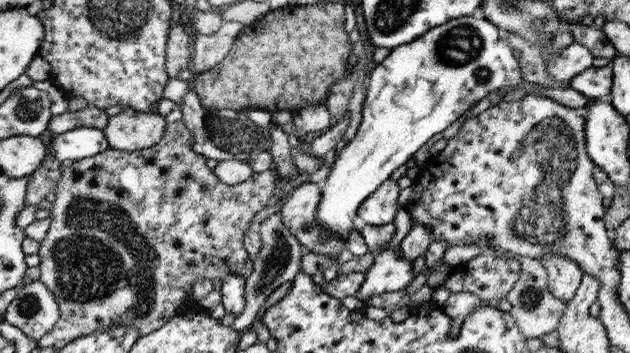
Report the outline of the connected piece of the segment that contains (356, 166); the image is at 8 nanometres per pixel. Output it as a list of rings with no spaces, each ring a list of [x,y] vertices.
[[[473,16],[452,19],[444,25],[438,25],[420,35],[414,41],[390,49],[388,56],[370,72],[368,92],[364,99],[362,121],[356,136],[340,151],[332,165],[330,175],[324,183],[321,199],[316,209],[315,223],[320,224],[322,231],[340,235],[354,229],[354,218],[360,205],[376,192],[384,181],[388,181],[394,170],[405,164],[411,164],[414,154],[432,139],[457,121],[458,117],[474,107],[478,101],[488,97],[488,93],[504,87],[524,87],[525,93],[534,93],[550,97],[564,107],[583,110],[590,98],[575,89],[548,88],[543,84],[524,81],[518,59],[513,49],[500,39],[500,31],[494,23]]]

